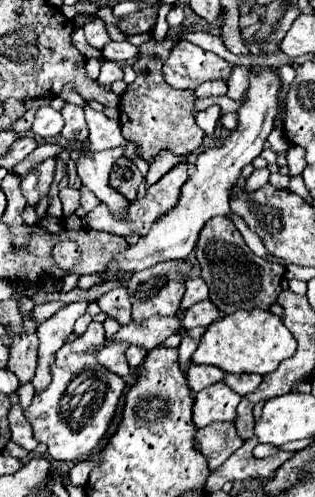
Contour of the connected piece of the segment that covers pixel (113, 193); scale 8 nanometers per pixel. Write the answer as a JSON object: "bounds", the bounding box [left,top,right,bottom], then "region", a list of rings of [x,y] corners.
{"bounds":[77,148,131,220],"region":[[[113,148],[113,150],[103,150],[103,152],[83,156],[77,162],[77,172],[83,186],[89,188],[103,204],[107,204],[111,214],[125,220],[129,214],[131,202],[117,188],[109,184],[111,166],[121,154],[123,154],[123,148]]]}

